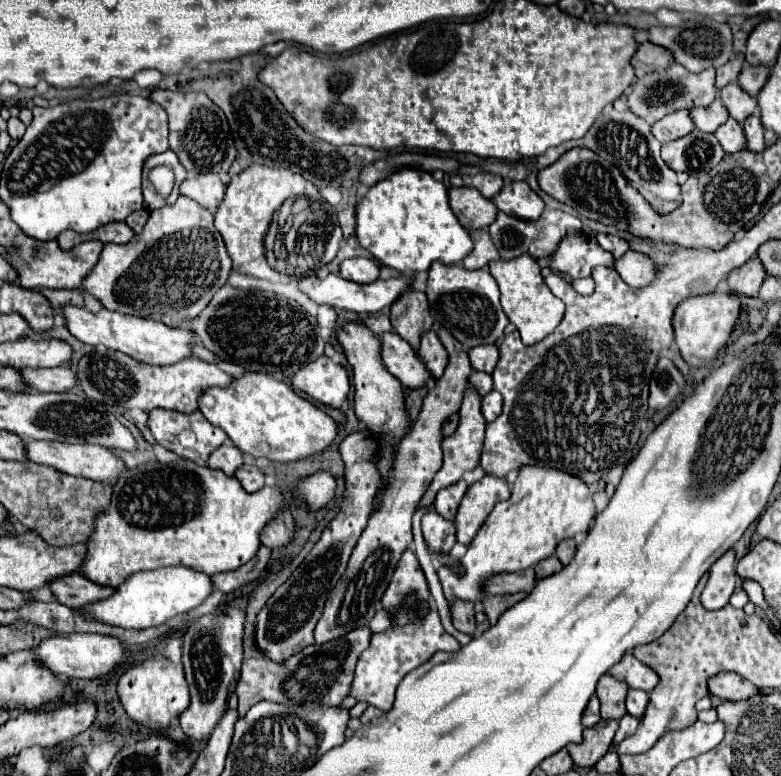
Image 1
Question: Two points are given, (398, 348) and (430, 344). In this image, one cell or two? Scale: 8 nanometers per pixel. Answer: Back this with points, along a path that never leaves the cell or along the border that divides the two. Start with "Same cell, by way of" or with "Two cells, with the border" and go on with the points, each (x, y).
Two cells, with the border (417, 352), (419, 358), (423, 361), (423, 364), (425, 364), (425, 366), (427, 366), (427, 368), (429, 369), (430, 375), (433, 375), (435, 378)

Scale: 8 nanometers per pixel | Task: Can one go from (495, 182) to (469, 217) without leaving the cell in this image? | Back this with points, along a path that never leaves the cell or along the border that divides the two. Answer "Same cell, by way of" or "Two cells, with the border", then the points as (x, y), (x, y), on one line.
Two cells, with the border (463, 186), (473, 187), (474, 189), (478, 190), (478, 193), (482, 194), (482, 197), (492, 199)

